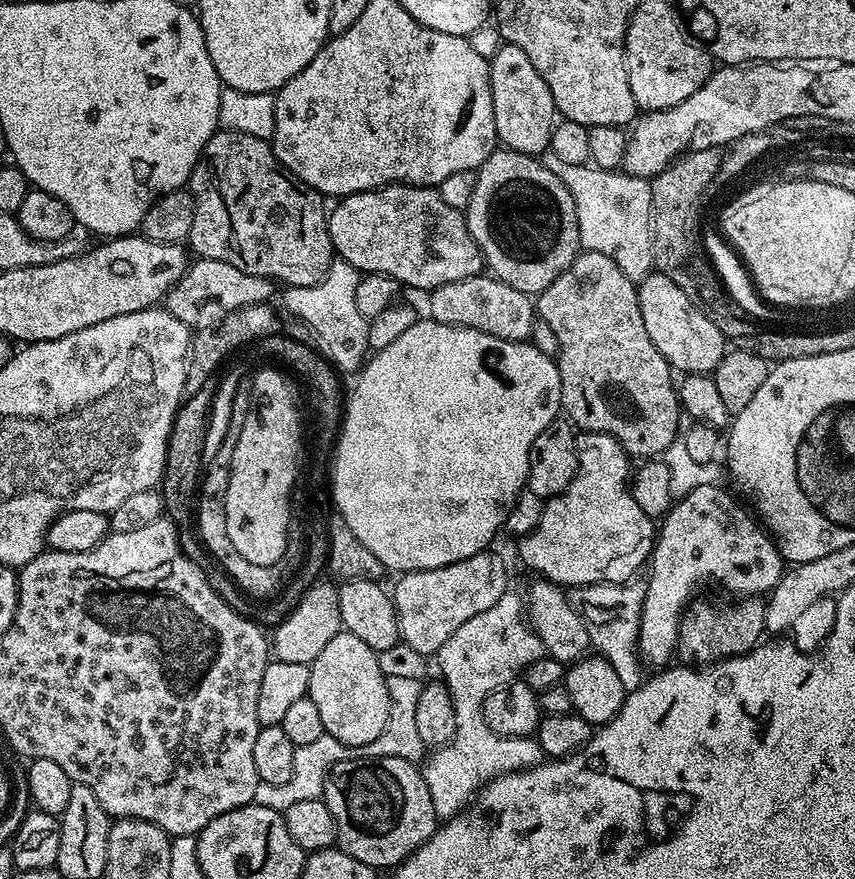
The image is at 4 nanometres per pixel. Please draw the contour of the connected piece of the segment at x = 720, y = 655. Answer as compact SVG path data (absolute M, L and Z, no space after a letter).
M701 598L693 599L684 609L680 618L680 640L676 643L676 656L688 666L707 666L717 664L719 660L729 660L732 656L741 656L751 652L761 643L765 635L764 606L760 598L744 598L737 608L724 604L719 608L716 604L707 604Z

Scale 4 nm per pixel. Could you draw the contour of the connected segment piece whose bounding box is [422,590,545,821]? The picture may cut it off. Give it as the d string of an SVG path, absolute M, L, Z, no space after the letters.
M505 590L490 610L474 614L470 622L462 622L462 626L446 638L438 653L440 672L444 675L442 682L454 702L456 729L449 744L435 749L423 761L422 771L430 790L430 802L434 802L434 810L441 821L465 811L475 800L476 793L495 776L535 768L542 760L535 739L494 734L494 730L486 726L484 717L484 699L496 688L512 683L538 657L545 655L542 642L526 622L525 597L512 591Z

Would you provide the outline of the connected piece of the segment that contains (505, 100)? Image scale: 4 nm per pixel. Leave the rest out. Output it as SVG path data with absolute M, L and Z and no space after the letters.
M501 43L498 54L494 54L488 66L494 126L497 141L511 152L539 157L549 151L548 143L556 128L558 113L556 103L550 94L550 86L542 82L542 74L534 70L530 58L518 46Z

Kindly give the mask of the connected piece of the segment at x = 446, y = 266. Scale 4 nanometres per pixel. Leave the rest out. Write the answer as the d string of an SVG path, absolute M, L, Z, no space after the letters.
M387 184L385 188L375 188L369 192L359 192L358 194L350 194L349 196L337 199L335 201L336 209L327 213L328 217L328 233L330 234L330 242L332 243L332 251L337 257L340 256L352 268L357 268L357 273L367 274L386 274L390 279L395 280L397 285L404 286L409 284L412 288L424 288L423 290L431 290L442 286L446 282L458 282L462 278L470 278L471 276L479 276L485 271L486 265L484 256L480 252L480 248L474 242L474 238L468 229L468 222L465 213L454 210L454 206L446 206L446 202L442 202L439 191L432 186L413 186L411 184Z

